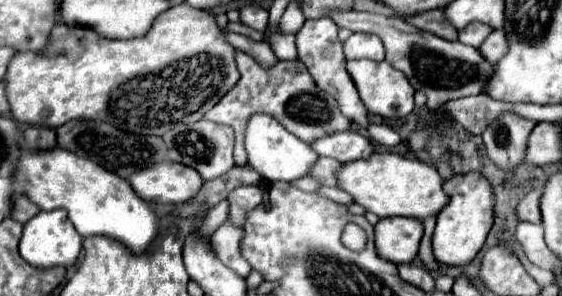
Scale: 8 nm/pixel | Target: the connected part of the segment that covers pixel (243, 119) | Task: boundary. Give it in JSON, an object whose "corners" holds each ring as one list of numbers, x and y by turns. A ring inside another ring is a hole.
{"corners":[[243,51,235,53,235,61,241,73,239,83,223,97,207,115,205,119,221,125,229,125,235,131,235,165,247,165,247,151,243,145,247,121,255,113,267,113,275,117,289,133,299,137,305,143,315,143,317,139,329,137,339,131,351,129,353,121,349,117,343,117,339,113,339,103,329,93,323,93,313,81,313,77,307,73,307,67,295,59,295,61,279,61,271,69,263,69,253,57,249,57]]}

